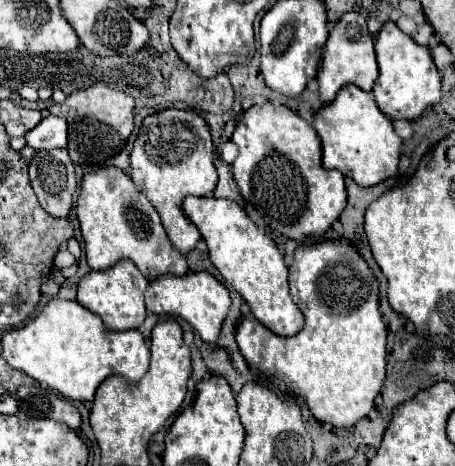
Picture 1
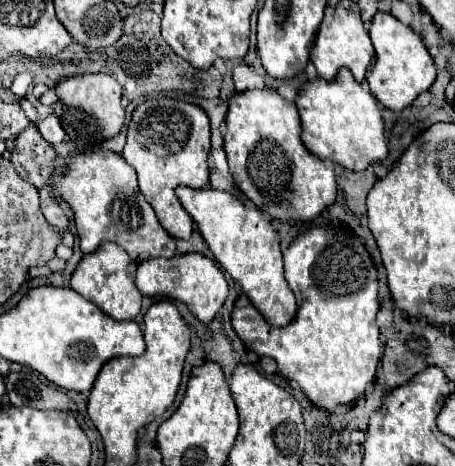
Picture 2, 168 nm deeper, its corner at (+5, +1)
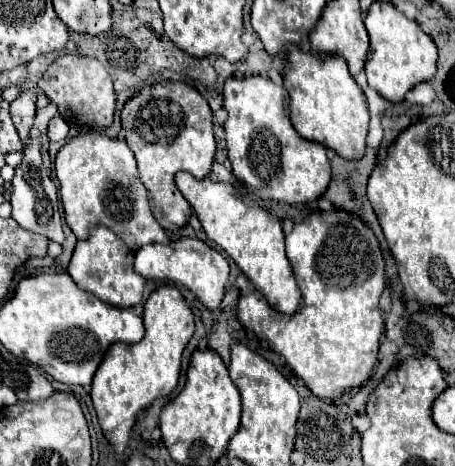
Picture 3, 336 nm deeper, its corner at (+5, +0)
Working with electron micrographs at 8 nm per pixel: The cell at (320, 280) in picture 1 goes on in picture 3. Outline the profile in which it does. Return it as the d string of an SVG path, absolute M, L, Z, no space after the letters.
M339 208L333 212L311 212L293 226L293 232L285 238L285 244L295 280L303 294L299 308L291 316L281 314L267 304L261 292L255 290L239 300L237 318L245 328L251 328L259 338L267 340L277 354L283 354L293 372L315 396L323 400L337 400L343 390L363 386L377 362L379 338L385 330L379 308L379 298L385 290L385 260L373 230L357 214Z

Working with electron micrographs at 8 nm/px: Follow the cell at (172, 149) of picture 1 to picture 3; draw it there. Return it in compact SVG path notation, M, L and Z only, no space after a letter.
M161 80L153 86L145 86L125 102L121 110L121 124L125 140L137 158L139 178L149 190L153 216L165 230L175 232L183 228L191 216L191 206L177 190L173 178L179 170L189 170L195 178L203 178L211 172L215 138L209 104L193 86Z

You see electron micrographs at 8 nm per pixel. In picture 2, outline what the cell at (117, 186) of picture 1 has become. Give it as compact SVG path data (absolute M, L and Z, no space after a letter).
M93 151L73 155L67 163L67 173L59 181L61 197L75 213L77 235L83 255L95 253L103 241L121 245L135 263L155 257L175 257L175 239L161 227L153 207L145 201L137 187L135 169L117 153Z

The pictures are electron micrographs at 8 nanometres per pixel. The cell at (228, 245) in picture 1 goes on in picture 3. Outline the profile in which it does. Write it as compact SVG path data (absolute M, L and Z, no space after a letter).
M179 172L175 176L175 184L199 216L207 238L235 260L235 264L245 272L245 276L255 284L255 288L269 300L275 310L293 314L301 302L301 294L291 264L285 256L281 220L265 208L253 204L251 198L241 194L233 184L213 182L211 178L197 180L189 172Z

